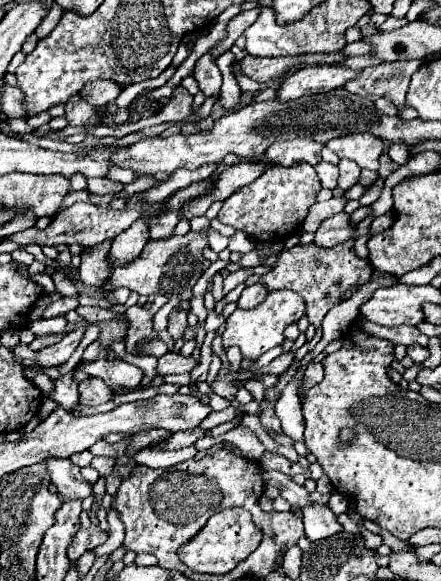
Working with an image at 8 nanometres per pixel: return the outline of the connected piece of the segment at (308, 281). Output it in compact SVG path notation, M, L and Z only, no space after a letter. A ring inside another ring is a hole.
M347 241L343 245L325 249L317 247L315 243L311 245L295 245L279 255L275 261L273 269L261 277L261 283L271 291L271 289L291 289L299 293L305 301L307 307L307 317L309 323L319 327L325 313L341 301L341 293L347 291L351 285L363 285L369 281L373 273L373 267L369 261L363 261L355 255L353 241Z

